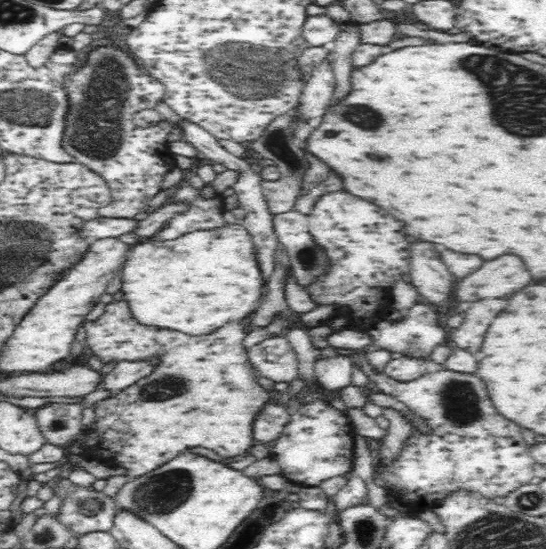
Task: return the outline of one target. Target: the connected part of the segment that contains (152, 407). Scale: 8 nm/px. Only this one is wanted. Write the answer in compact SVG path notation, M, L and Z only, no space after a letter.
M120 299L120 301L111 300L106 303L105 311L98 317L98 319L94 321L84 321L84 323L82 323L80 332L84 345L86 345L86 343L90 345L92 352L96 353L96 356L100 356L100 360L106 363L106 368L109 368L114 363L122 360L141 360L156 354L160 354L160 358L162 358L162 363L164 363L164 365L158 365L158 373L154 373L154 375L150 375L150 377L138 381L136 385L132 385L132 387L122 390L122 393L114 395L112 399L104 399L102 402L94 403L94 405L92 405L92 411L94 411L96 419L94 419L92 429L84 427L84 431L77 433L70 444L56 445L48 441L44 442L38 448L38 451L27 456L30 465L33 466L36 465L36 463L56 463L56 461L65 461L71 456L70 449L72 449L72 445L74 445L74 449L78 447L78 449L84 451L83 456L99 460L100 462L106 462L115 467L122 467L122 469L124 469L124 477L130 477L131 479L140 477L150 471L154 471L158 469L160 465L164 465L166 461L174 459L176 455L180 455L180 453L184 453L184 451L188 451L188 449L196 449L196 447L210 449L210 451L214 451L216 455L220 455L220 457L224 457L224 459L232 459L232 457L244 453L246 449L252 447L252 433L250 433L250 429L252 429L252 419L254 419L254 415L256 415L258 409L268 401L268 397L274 397L274 394L268 395L268 391L264 391L264 389L256 383L257 380L256 377L254 377L255 371L251 369L250 363L247 362L247 351L242 348L242 341L244 341L243 337L245 336L244 329L242 329L244 323L246 323L246 319L244 319L242 323L234 325L234 327L220 327L220 329L216 329L216 331L212 331L212 333L208 333L208 335L196 335L196 337L192 337L192 335L184 335L184 333L180 333L180 331L172 331L172 329L164 329L164 327L152 327L152 325L142 325L142 323L138 323L138 321L132 317L132 313L130 313L130 305L128 305L126 299Z

